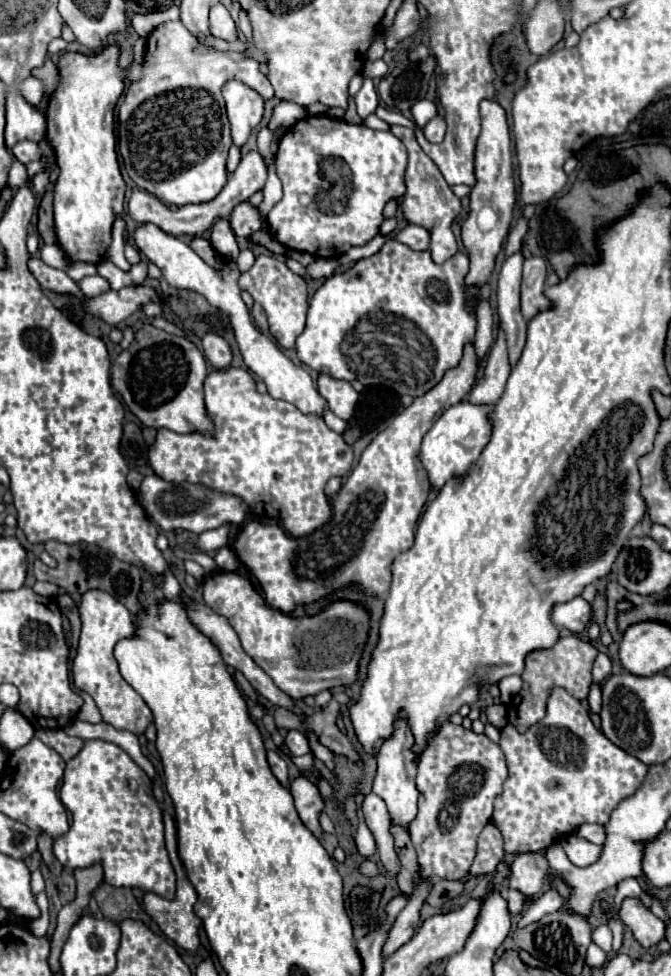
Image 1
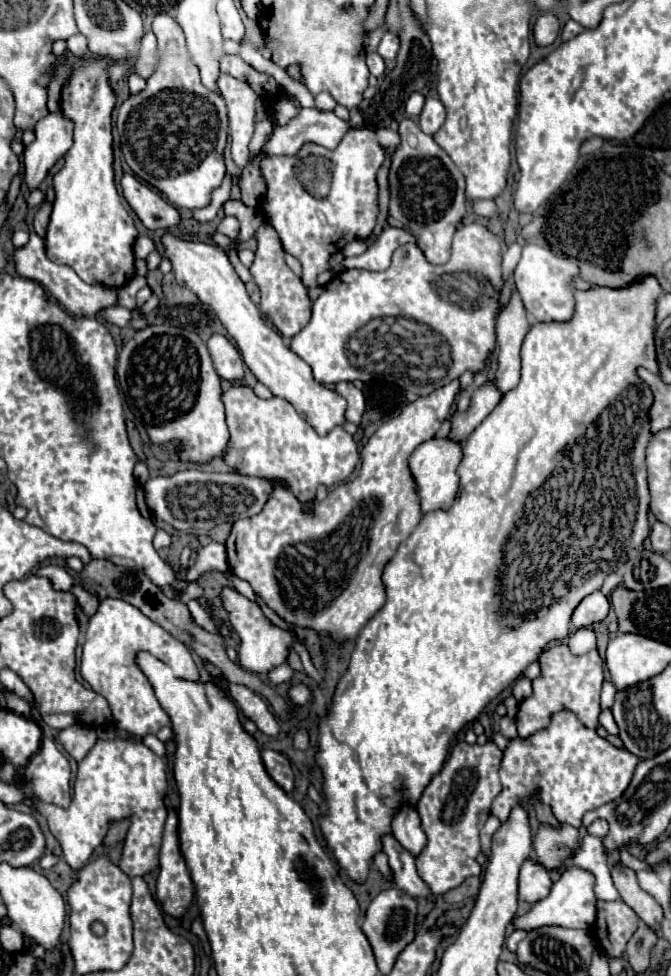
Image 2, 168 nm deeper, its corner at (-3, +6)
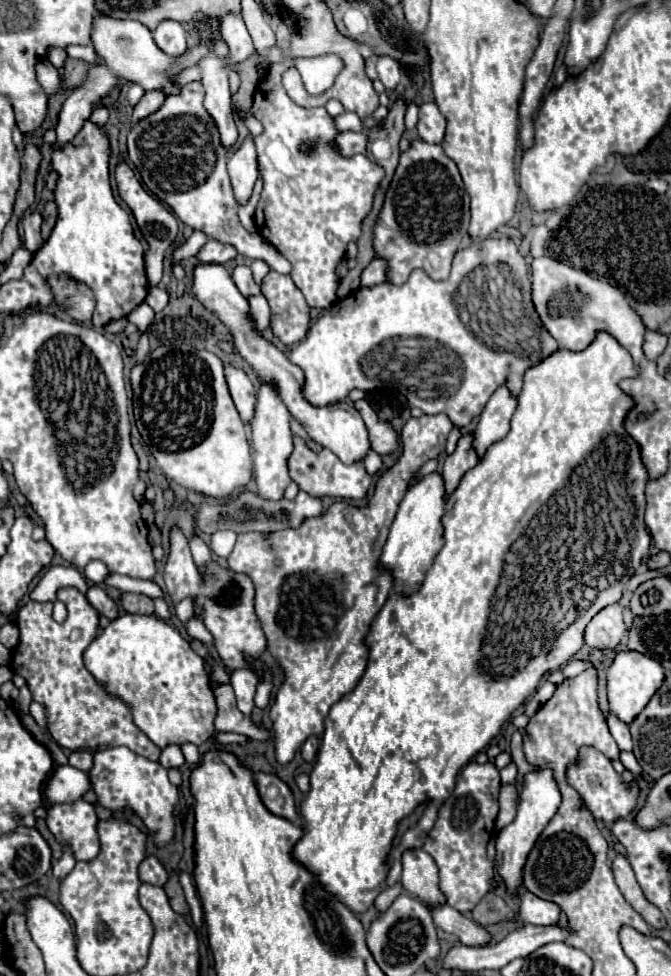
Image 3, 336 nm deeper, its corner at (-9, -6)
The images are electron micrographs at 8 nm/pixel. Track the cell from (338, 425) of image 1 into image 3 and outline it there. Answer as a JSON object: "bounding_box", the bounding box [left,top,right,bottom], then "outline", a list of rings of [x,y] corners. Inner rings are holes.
{"bounding_box":[364,450,382,474],"outline":[[[370,450],[370,452],[366,454],[366,458],[364,458],[364,466],[366,466],[366,470],[368,470],[370,474],[378,474],[378,472],[382,470],[382,460],[380,460],[380,456],[378,456],[374,450]]]}

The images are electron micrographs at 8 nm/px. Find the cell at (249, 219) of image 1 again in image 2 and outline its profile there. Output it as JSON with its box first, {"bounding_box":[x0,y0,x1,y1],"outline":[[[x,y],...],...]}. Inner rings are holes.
{"bounding_box":[216,216,240,238],"outline":[[[234,216],[222,218],[222,222],[216,226],[216,232],[224,234],[224,236],[228,236],[228,238],[236,238],[238,230],[240,230],[240,224],[238,224],[238,220],[236,220]]]}

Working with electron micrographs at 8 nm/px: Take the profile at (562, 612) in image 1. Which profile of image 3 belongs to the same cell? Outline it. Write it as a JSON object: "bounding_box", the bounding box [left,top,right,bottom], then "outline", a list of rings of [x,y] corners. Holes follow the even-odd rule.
{"bounding_box":[584,604,624,648],"outline":[[[610,604],[590,620],[584,632],[584,642],[590,648],[614,648],[624,632],[622,608],[618,604]]]}

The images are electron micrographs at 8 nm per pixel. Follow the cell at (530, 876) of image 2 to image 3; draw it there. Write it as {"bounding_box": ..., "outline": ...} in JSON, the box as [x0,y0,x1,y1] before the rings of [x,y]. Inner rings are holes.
{"bounding_box":[520,892,560,926],"outline":[[[524,892],[520,898],[520,920],[526,924],[548,926],[560,920],[560,908],[554,902],[542,900],[532,892]]]}

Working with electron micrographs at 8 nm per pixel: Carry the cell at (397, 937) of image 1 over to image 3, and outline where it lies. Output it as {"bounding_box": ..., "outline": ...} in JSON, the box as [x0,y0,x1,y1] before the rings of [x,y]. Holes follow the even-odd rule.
{"bounding_box":[424,762,500,914],"outline":[[[468,762],[460,774],[452,796],[440,806],[438,820],[424,840],[424,850],[436,860],[440,870],[440,892],[446,902],[466,914],[478,900],[492,890],[494,864],[486,858],[486,844],[495,837],[494,820],[498,816],[500,774],[492,762]]]}

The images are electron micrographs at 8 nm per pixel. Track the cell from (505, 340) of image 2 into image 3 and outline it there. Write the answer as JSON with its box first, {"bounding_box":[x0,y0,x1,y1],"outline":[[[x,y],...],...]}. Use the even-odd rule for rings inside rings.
{"bounding_box":[474,384,518,456],"outline":[[[502,384],[492,398],[488,400],[486,408],[480,414],[480,422],[474,430],[476,438],[474,438],[474,448],[478,452],[478,456],[484,456],[486,448],[500,440],[502,436],[506,436],[506,432],[510,430],[510,418],[514,414],[518,406],[518,398],[508,390],[506,384]]]}

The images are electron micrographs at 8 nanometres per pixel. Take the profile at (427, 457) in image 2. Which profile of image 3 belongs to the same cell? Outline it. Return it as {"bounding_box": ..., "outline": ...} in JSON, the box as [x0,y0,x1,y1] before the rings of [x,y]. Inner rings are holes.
{"bounding_box":[382,472,446,592],"outline":[[[432,472],[404,494],[394,524],[390,526],[390,534],[382,552],[382,566],[390,568],[394,574],[394,590],[396,592],[412,592],[424,580],[426,570],[434,562],[434,556],[440,552],[444,544],[442,518],[446,514],[446,488],[444,476],[440,472]]]}

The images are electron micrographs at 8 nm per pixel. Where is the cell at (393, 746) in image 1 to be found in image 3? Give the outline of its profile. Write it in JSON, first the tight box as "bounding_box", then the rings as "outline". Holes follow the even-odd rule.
{"bounding_box":[402,848,444,904],"outline":[[[416,848],[402,854],[402,886],[408,894],[420,898],[426,904],[444,904],[444,896],[438,888],[438,866],[434,858]]]}

